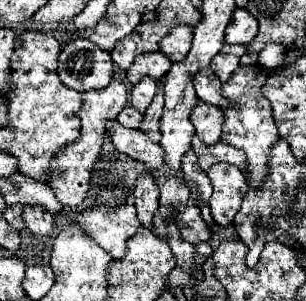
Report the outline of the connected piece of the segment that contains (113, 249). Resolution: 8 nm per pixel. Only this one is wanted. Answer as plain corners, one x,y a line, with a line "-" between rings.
125,205
115,211
85,209
83,213
71,213
67,217
81,225
113,259
121,259
121,255
125,255
127,239
141,227
133,205

